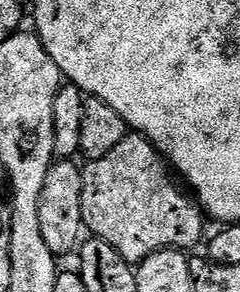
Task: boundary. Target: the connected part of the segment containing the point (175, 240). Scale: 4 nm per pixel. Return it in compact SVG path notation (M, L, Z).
M137 132L127 133L126 138L120 140L112 152L108 152L108 156L100 156L100 160L92 160L82 166L80 208L83 227L93 237L104 240L104 244L112 244L112 248L116 248L116 252L120 252L120 256L124 256L124 260L131 264L148 260L148 256L161 250L190 252L202 238L202 207L179 185L171 167L154 143Z

